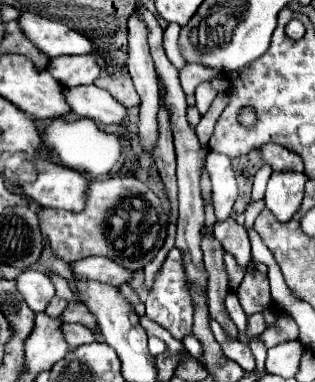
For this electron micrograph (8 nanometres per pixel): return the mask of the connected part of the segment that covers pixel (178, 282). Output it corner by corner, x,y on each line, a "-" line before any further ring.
172,248
162,264
162,268
158,270
156,278
154,278
154,286
148,292
148,300
146,300
146,316
154,322
158,322
162,328
166,328
174,338
182,340
184,336
192,334
192,300
190,300
190,292
186,286
186,276
184,276
184,268
182,268
182,256
178,248

